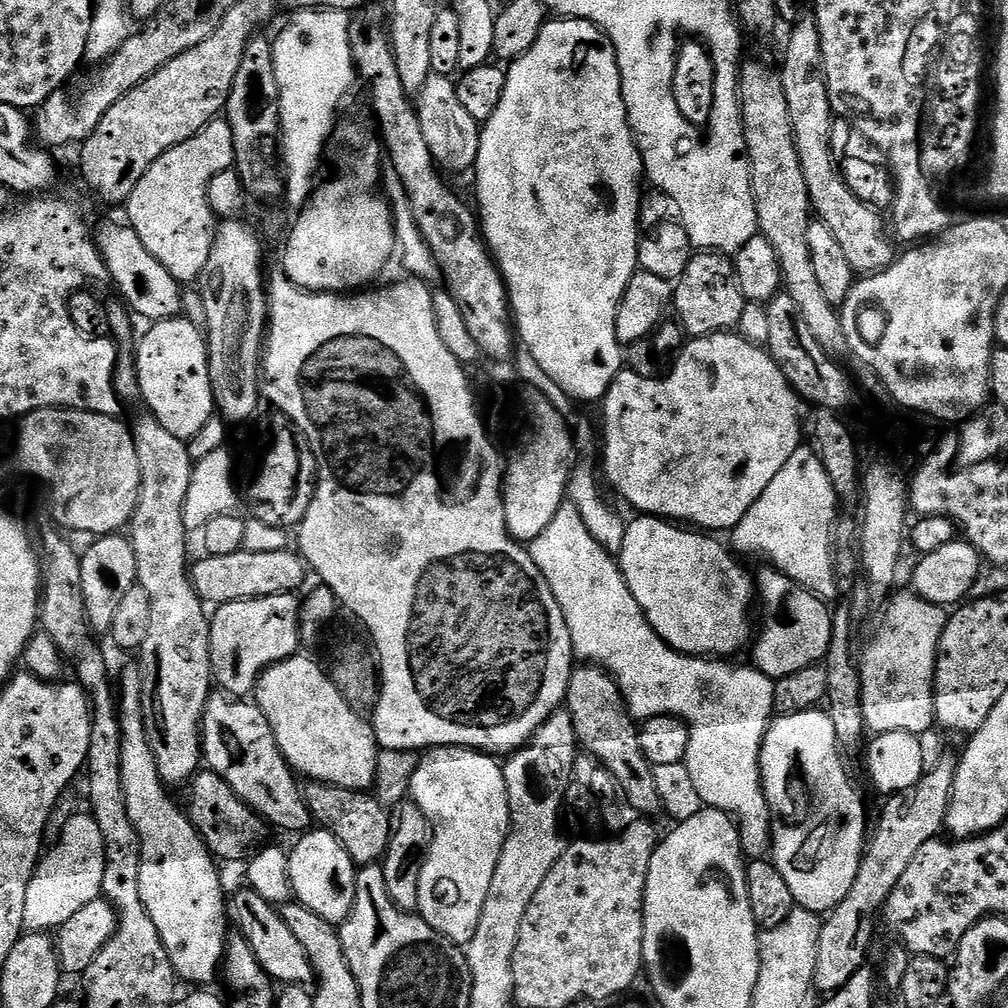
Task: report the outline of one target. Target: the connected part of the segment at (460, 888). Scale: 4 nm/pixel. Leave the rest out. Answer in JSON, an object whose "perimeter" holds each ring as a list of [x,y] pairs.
{"perimeter":[[[434,748],[425,751],[414,770],[410,799],[432,827],[424,862],[420,865],[418,915],[434,926],[438,934],[458,945],[467,946],[474,938],[474,930],[478,930],[478,918],[482,918],[482,906],[486,902],[486,894],[490,894],[490,882],[494,882],[494,870],[512,818],[501,761],[495,755],[478,752],[475,748]]]}

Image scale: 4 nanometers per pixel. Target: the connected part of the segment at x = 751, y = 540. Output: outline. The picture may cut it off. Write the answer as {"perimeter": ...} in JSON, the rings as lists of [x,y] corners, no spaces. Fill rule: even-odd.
{"perimeter":[[[801,446],[794,454],[790,454],[790,462],[786,462],[786,466],[778,470],[774,482],[766,486],[762,498],[758,498],[758,502],[750,506],[742,522],[738,522],[738,526],[731,529],[731,547],[737,553],[745,552],[748,556],[765,556],[768,559],[765,561],[790,577],[793,585],[810,590],[825,602],[832,602],[836,596],[836,584],[838,585],[834,559],[832,560],[832,527],[836,524],[836,505],[838,499],[835,488],[821,457],[815,451],[812,453],[807,446]]]}

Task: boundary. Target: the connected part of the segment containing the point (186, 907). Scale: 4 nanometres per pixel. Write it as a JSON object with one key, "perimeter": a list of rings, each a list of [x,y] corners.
{"perimeter":[[[132,666],[132,668],[126,669],[124,677],[120,680],[120,690],[118,686],[118,715],[122,744],[122,790],[126,794],[126,810],[128,811],[128,817],[140,839],[138,886],[142,890],[142,902],[146,906],[146,914],[150,914],[150,919],[153,920],[154,926],[158,930],[158,938],[162,938],[162,946],[166,946],[166,950],[170,954],[170,962],[174,966],[177,977],[179,977],[183,983],[185,980],[188,984],[196,984],[192,986],[212,986],[208,984],[214,983],[215,980],[217,983],[218,977],[221,975],[222,965],[230,939],[230,908],[226,903],[226,892],[224,896],[224,888],[220,885],[220,872],[216,869],[216,867],[218,867],[217,861],[205,846],[202,837],[196,833],[196,828],[193,826],[191,820],[188,819],[185,809],[181,807],[181,805],[179,808],[179,806],[168,797],[169,789],[158,774],[158,766],[154,762],[154,754],[150,750],[150,742],[148,741],[146,730],[144,729],[144,703],[142,702],[142,681],[140,680],[139,667]]]}

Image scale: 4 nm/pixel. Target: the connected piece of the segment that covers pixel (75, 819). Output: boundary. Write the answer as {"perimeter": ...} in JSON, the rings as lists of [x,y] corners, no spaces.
{"perimeter":[[[73,814],[61,830],[61,836],[43,853],[26,890],[24,927],[29,932],[60,929],[82,906],[102,896],[104,843],[98,822],[90,814]]]}

